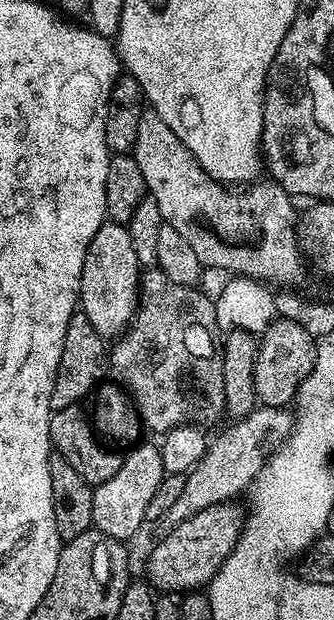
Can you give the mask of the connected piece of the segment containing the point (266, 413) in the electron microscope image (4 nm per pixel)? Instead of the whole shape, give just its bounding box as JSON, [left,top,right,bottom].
[164,405,293,528]

